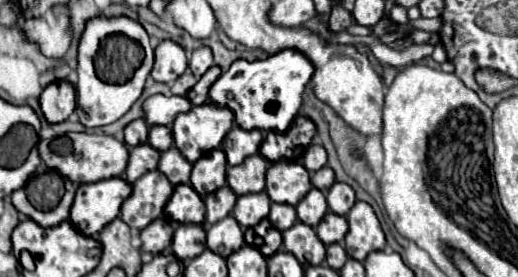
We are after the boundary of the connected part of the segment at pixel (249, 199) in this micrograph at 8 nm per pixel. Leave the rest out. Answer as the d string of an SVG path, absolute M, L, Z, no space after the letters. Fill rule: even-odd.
M267 192L245 194L243 198L237 198L233 216L243 228L251 228L251 226L259 224L263 218L267 218L269 206L271 206L271 200L267 198Z

